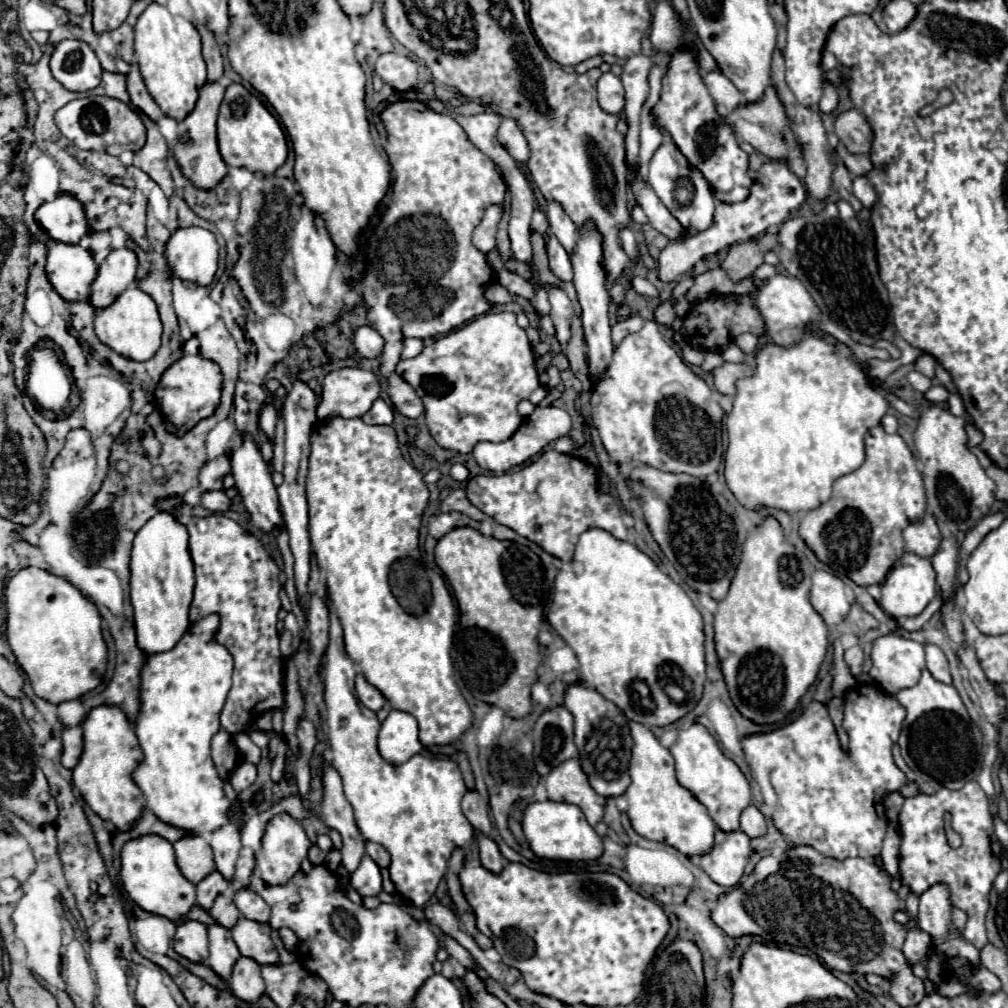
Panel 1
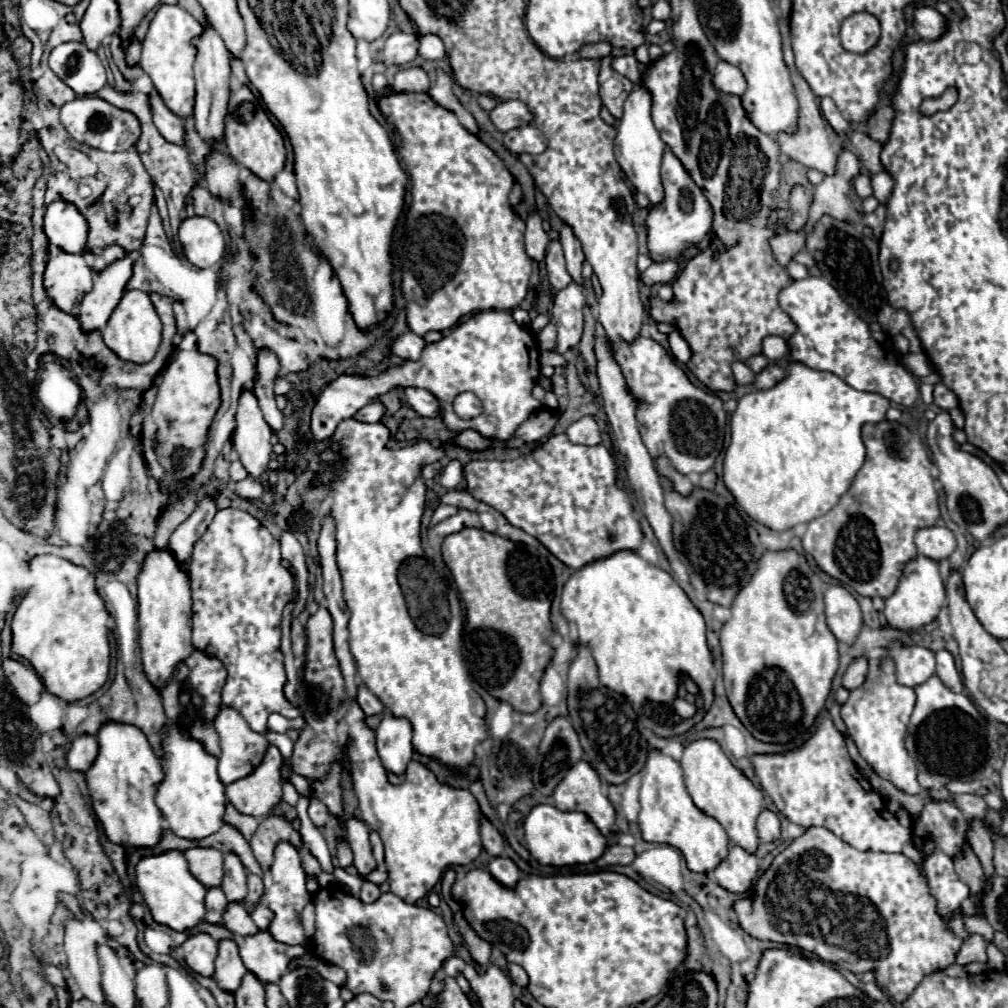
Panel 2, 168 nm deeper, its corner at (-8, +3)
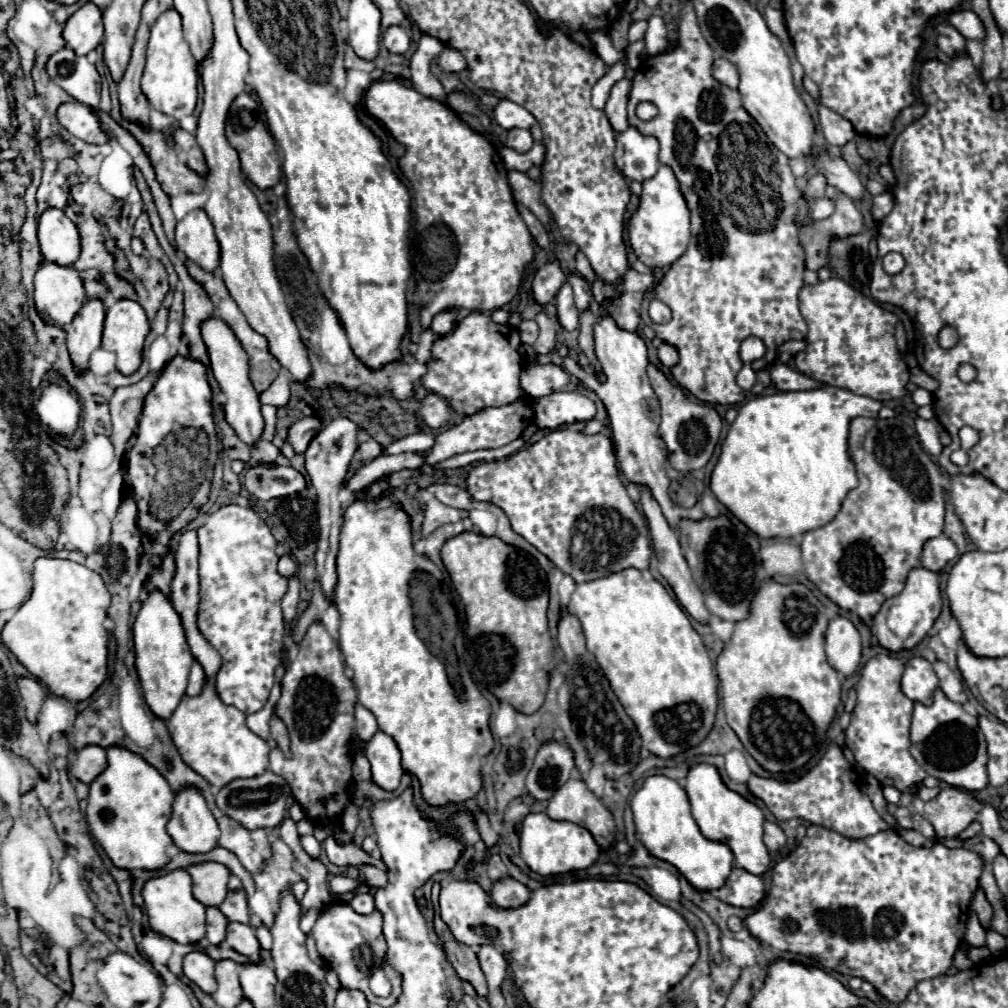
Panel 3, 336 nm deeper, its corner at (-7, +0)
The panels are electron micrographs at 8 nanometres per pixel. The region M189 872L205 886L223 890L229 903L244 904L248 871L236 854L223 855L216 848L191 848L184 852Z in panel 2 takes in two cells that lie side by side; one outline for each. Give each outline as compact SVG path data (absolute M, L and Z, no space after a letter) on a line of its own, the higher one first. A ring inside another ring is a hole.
M191 848L184 852L189 872L205 886L218 888L224 877L224 855L216 848Z
M236 854L224 855L224 877L220 888L229 903L244 904L248 893L247 875L247 869Z

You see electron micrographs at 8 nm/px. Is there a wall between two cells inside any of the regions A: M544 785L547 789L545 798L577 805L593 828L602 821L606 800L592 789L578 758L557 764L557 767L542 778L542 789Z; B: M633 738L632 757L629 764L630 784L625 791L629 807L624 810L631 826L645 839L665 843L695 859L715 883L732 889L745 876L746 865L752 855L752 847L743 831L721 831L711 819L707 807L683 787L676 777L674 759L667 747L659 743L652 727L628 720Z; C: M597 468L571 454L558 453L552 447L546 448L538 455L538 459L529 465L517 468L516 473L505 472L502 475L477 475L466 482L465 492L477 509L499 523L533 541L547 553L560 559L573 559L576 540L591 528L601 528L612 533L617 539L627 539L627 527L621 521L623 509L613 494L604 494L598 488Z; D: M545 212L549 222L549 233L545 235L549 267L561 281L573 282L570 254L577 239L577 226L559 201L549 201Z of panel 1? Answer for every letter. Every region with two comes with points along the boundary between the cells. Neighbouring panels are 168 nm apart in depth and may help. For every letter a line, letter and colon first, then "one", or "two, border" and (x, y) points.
A: one
B: two, border (718, 828), (714, 832), (712, 846), (695, 857)
C: one
D: two, border (549, 233), (560, 242), (569, 254)

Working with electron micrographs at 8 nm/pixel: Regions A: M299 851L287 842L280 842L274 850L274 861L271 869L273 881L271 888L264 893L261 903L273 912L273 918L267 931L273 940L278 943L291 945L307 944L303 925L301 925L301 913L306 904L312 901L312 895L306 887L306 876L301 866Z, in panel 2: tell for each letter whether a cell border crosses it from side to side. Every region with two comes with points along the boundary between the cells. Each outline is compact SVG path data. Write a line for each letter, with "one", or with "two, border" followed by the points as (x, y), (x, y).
A: one

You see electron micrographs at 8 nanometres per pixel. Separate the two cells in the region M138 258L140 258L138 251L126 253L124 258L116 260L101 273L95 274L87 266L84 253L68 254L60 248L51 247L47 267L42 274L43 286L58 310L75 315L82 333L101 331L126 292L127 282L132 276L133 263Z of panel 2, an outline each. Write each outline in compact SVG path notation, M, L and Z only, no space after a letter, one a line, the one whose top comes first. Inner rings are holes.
M51 247L46 265L45 273L42 274L46 294L53 300L53 304L57 306L58 310L66 312L68 315L75 315L82 298L91 291L94 284L95 273L87 266L84 253L68 254L60 248Z
M138 251L126 253L124 258L116 260L101 273L94 275L93 288L82 298L75 313L82 333L101 331L105 327L126 292L127 282L132 276L133 263L138 258Z

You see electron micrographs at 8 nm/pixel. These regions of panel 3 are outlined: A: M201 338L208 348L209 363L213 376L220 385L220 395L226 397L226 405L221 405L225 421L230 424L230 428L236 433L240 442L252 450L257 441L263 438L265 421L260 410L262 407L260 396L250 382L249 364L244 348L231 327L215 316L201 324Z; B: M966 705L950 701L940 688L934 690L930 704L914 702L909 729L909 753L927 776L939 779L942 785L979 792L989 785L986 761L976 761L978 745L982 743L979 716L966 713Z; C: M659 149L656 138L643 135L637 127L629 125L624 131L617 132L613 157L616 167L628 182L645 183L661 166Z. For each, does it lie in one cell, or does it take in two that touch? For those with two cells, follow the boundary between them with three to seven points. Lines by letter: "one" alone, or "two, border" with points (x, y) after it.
A: one
B: one
C: one

